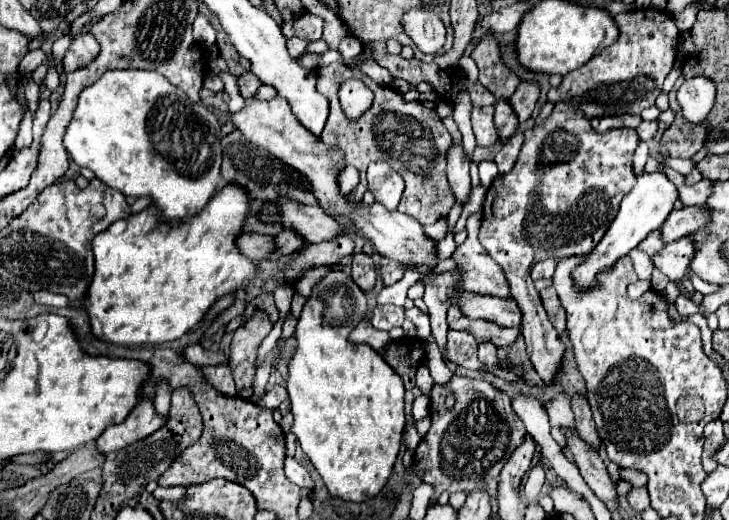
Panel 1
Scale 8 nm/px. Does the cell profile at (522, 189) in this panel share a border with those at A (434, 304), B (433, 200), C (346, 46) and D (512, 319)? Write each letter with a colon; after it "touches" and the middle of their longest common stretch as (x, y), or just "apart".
A: apart
B: apart
C: apart
D: touches (519, 309)

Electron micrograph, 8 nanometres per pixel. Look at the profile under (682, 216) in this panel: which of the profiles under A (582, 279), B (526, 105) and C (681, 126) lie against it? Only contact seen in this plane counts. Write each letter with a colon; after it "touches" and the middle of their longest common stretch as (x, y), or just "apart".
A: touches (665, 219)
B: apart
C: apart

